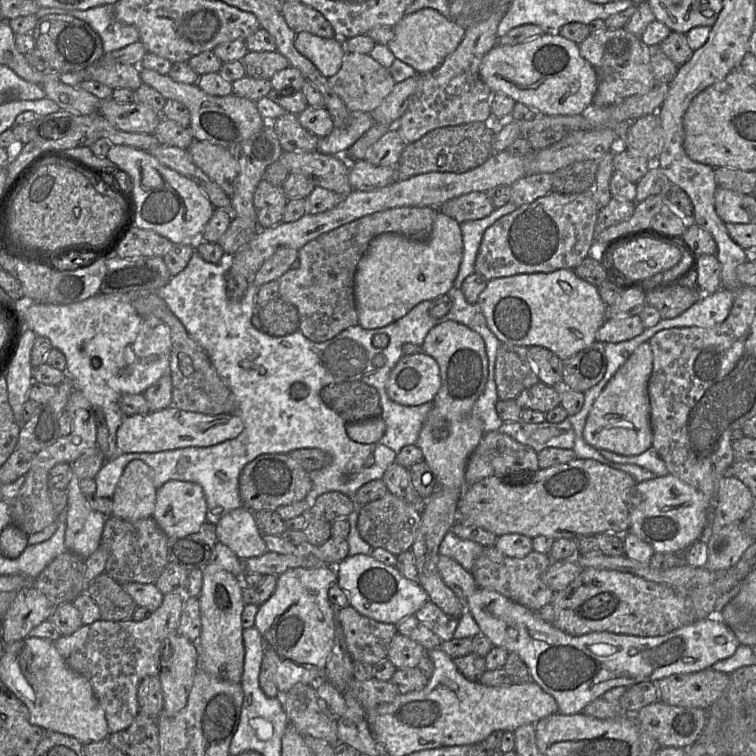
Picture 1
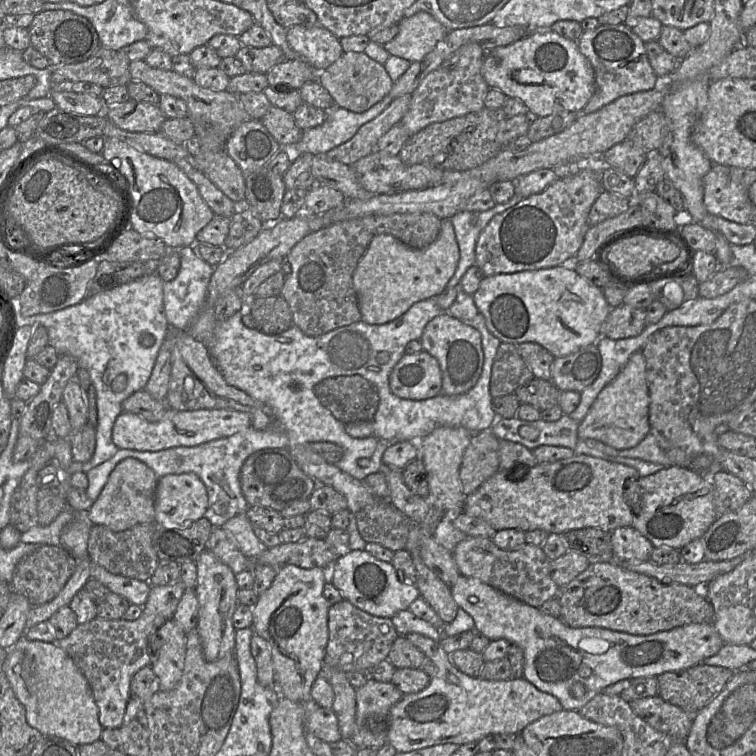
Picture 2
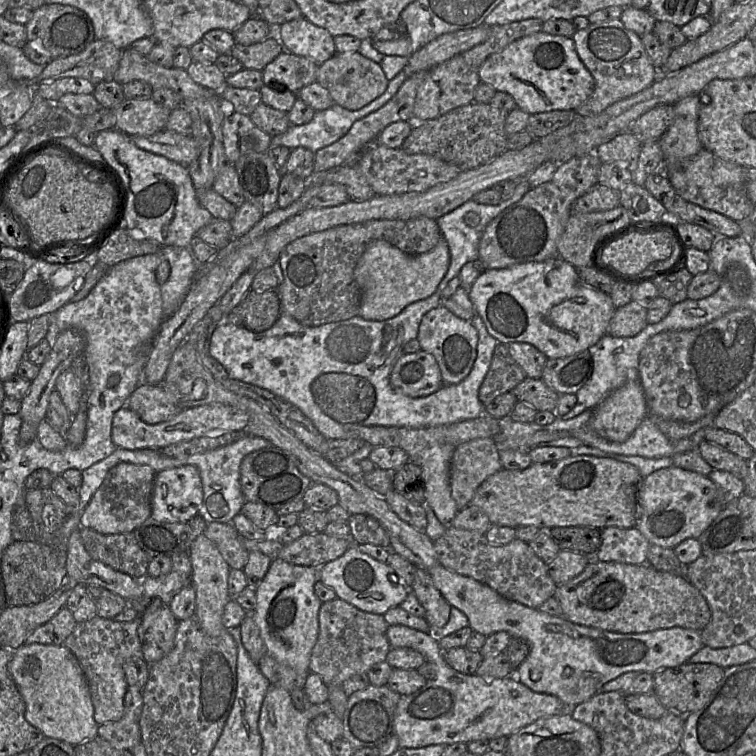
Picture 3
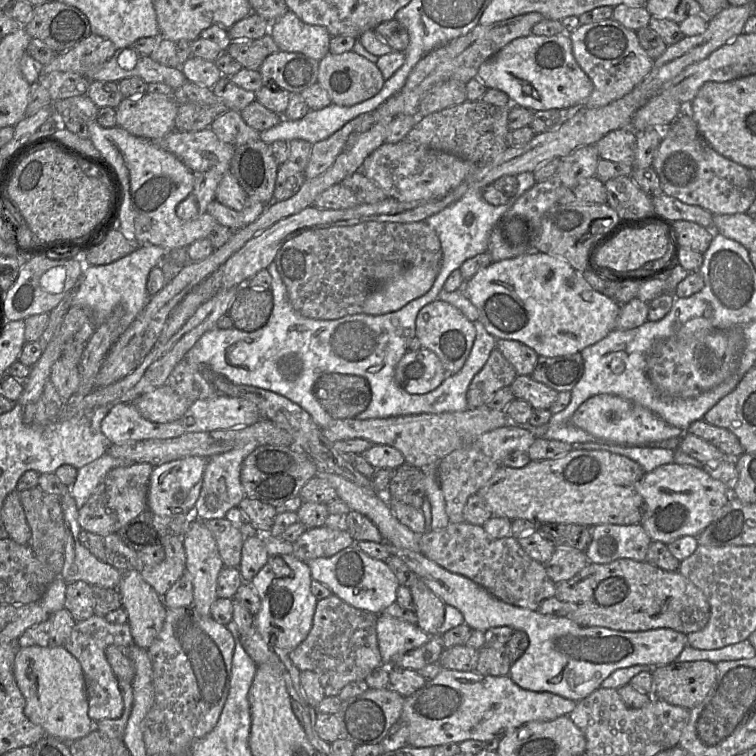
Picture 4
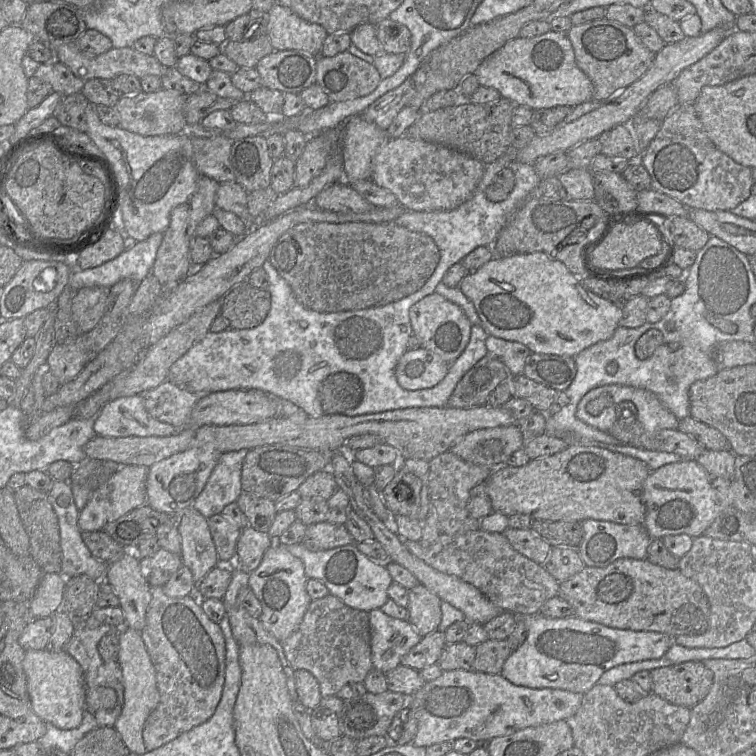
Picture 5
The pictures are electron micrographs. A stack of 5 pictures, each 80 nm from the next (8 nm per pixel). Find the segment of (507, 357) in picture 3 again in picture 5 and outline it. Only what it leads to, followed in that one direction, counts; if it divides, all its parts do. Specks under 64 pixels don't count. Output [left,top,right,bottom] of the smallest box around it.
[447,352,510,408]

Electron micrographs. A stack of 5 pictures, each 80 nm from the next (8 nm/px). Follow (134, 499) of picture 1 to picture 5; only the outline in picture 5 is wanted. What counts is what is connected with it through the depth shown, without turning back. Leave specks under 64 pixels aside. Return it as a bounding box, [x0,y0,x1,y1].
[78,465,148,532]

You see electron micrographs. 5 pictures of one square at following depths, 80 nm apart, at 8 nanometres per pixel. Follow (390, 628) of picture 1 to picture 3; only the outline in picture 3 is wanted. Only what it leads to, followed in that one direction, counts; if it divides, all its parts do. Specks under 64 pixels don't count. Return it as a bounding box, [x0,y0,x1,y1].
[310,597,391,686]

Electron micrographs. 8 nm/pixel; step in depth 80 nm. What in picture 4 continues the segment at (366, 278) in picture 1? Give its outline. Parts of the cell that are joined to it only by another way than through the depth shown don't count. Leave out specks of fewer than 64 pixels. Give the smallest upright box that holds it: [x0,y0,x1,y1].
[362,262,438,315]

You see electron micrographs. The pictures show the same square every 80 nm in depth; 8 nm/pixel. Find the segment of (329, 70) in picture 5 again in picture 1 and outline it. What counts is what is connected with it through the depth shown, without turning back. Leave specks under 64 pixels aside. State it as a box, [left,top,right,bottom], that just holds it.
[328,52,396,113]

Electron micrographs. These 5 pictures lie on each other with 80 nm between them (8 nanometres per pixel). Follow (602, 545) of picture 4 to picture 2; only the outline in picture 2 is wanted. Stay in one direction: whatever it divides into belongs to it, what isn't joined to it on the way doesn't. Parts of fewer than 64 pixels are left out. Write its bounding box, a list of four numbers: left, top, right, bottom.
[611,526,654,562]

